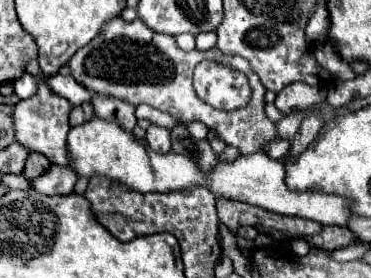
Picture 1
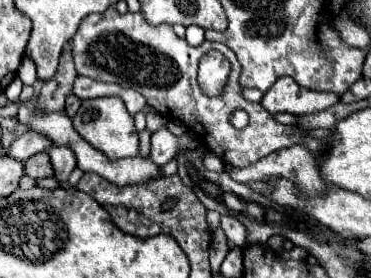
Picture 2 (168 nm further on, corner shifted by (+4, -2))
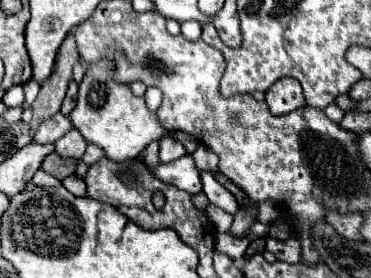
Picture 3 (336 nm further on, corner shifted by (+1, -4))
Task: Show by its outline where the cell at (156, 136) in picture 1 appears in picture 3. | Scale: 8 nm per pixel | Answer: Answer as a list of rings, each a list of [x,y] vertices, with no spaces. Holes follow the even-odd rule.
[[[162,137],[160,139],[160,161],[162,163],[170,163],[174,159],[180,159],[182,155],[186,155],[186,149],[182,147],[180,141],[176,141],[172,137]]]

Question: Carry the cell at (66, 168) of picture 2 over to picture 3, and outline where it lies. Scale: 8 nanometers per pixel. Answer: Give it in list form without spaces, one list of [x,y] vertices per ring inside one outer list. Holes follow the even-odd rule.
[[[72,129],[72,131],[68,131],[62,139],[58,139],[58,143],[54,143],[56,145],[56,153],[60,155],[60,157],[72,157],[72,159],[80,159],[82,155],[84,155],[84,151],[86,151],[86,139],[76,131],[76,129]]]

